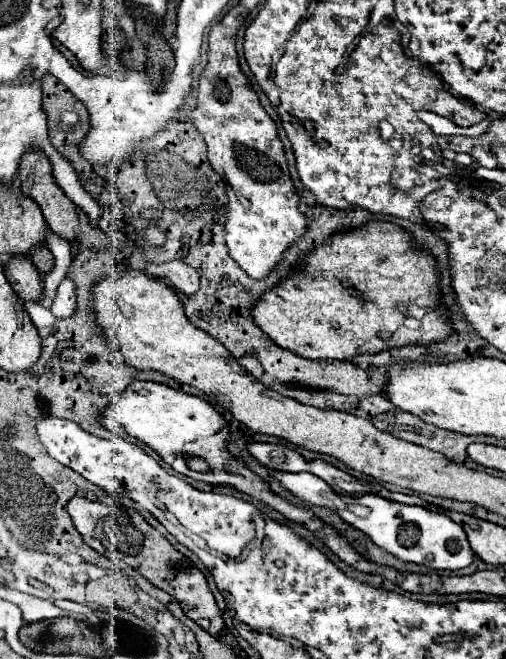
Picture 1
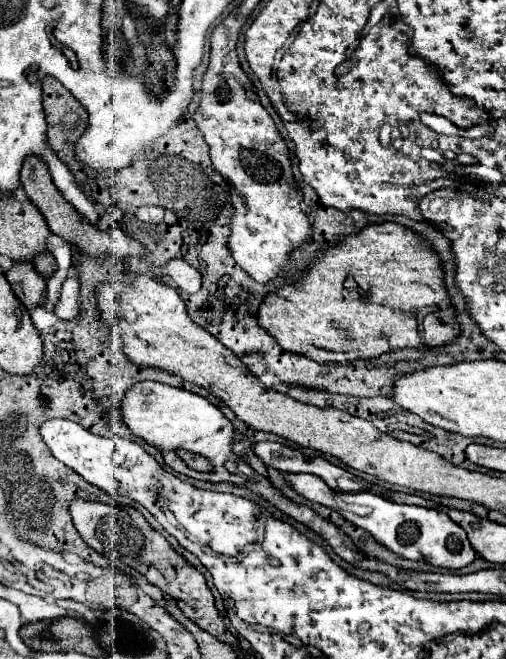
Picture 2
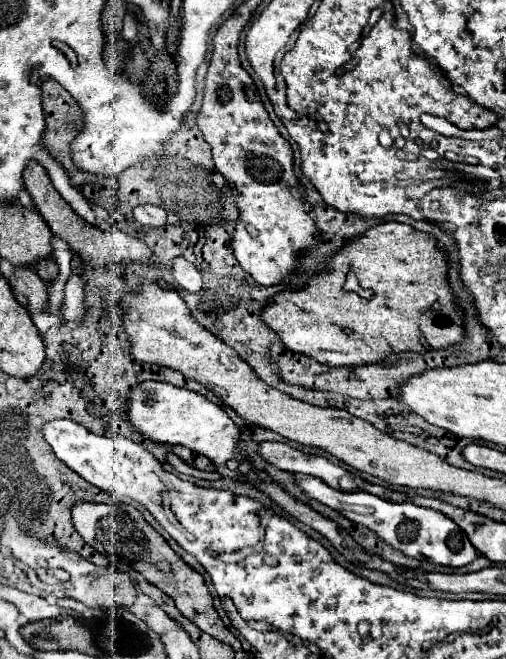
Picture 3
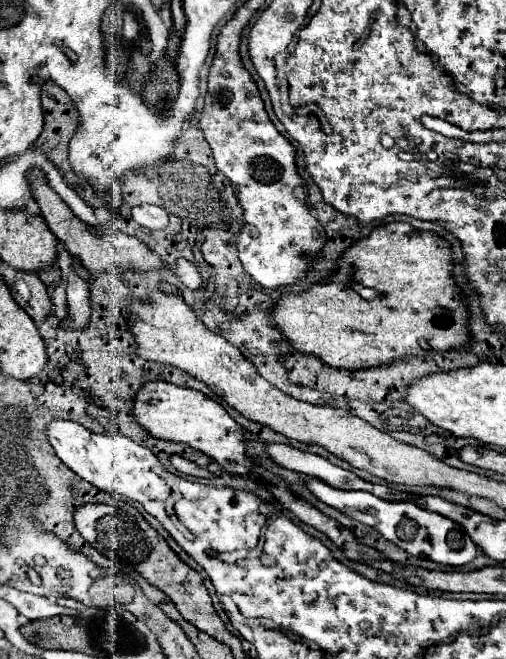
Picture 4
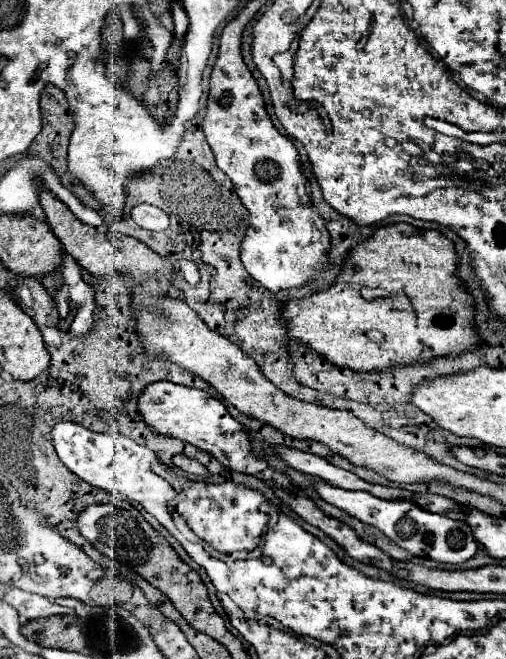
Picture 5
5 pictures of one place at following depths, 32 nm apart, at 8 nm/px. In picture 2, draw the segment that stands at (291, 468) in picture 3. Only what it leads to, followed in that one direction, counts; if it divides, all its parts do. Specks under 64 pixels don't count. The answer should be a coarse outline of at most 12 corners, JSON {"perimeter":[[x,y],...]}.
{"perimeter":[[278,442],[254,444],[254,452],[282,472],[316,474],[338,488],[344,468],[308,458]]}

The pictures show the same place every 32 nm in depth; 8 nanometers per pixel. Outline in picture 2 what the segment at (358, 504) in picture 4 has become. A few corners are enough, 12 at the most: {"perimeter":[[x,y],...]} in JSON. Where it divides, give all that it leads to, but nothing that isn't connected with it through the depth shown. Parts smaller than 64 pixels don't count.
{"perimeter":[[286,478],[404,558],[464,568],[476,558],[444,512]]}

